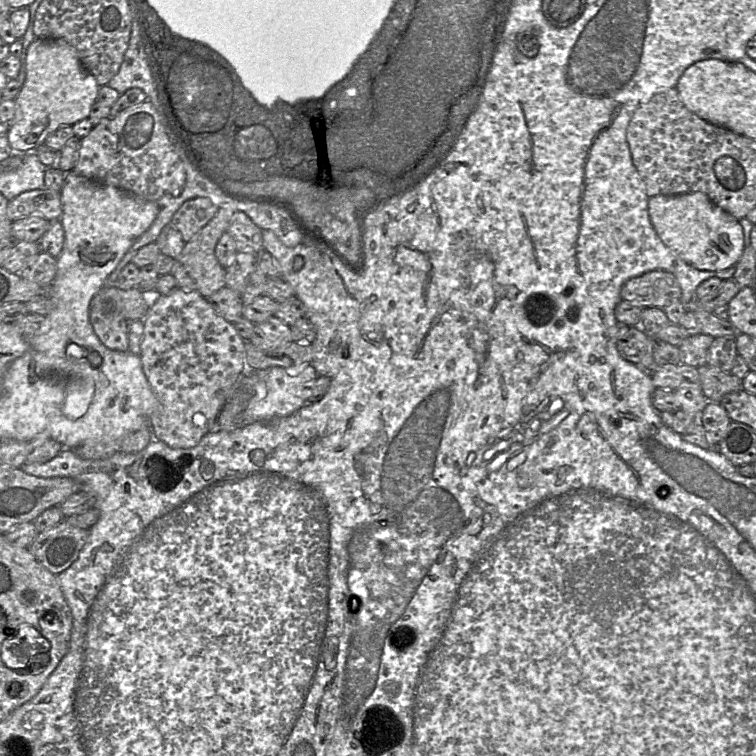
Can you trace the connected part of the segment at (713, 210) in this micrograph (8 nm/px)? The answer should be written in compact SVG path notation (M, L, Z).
M702 192L650 197L648 200L648 213L653 228L662 242L676 256L699 270L725 270L736 266L743 255L745 249L744 232L739 220L714 204Z

